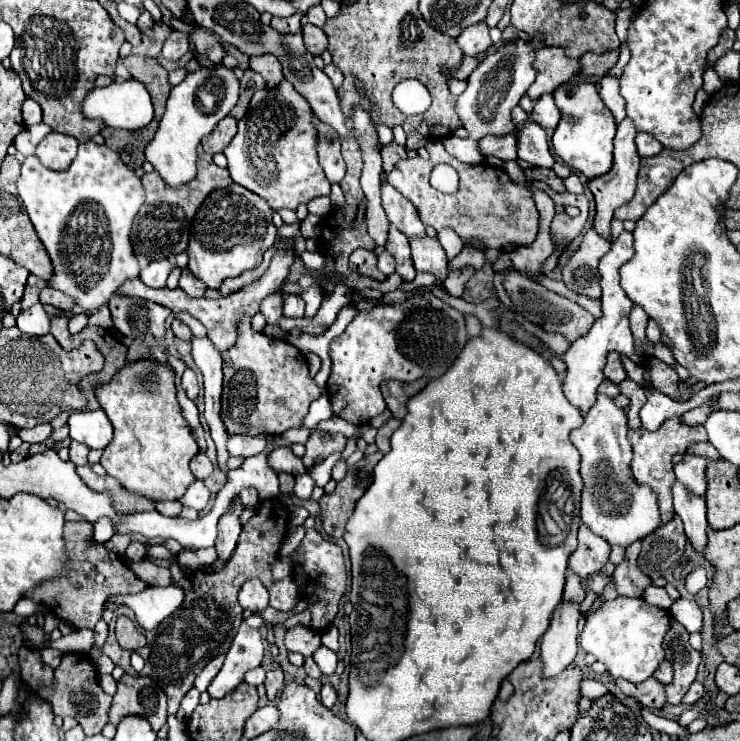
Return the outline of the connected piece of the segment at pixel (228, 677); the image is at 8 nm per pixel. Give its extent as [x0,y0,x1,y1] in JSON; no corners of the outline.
[208,623,264,699]

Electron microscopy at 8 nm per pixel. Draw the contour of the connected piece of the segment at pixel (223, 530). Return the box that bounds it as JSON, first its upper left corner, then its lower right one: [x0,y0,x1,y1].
[215,497,244,562]

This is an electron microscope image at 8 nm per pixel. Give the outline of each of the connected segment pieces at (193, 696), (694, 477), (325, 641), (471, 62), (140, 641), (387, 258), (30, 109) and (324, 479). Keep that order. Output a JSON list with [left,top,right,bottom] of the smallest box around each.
[[178,687,200,721],[674,455,708,495],[321,625,339,652],[446,55,478,79],[116,615,146,649],[378,251,396,275],[22,99,42,125],[308,453,340,487]]

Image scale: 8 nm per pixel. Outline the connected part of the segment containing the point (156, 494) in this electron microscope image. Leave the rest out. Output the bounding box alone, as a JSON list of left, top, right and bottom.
[96,361,198,499]

